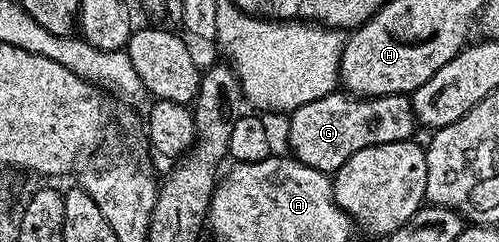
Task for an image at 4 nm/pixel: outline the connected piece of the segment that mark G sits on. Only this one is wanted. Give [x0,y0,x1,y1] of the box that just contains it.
[288,90,419,173]

